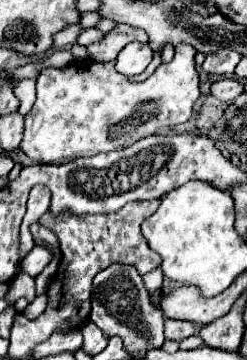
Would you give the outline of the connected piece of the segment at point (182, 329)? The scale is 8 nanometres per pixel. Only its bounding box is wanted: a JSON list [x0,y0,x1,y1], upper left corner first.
[165,318,195,340]

